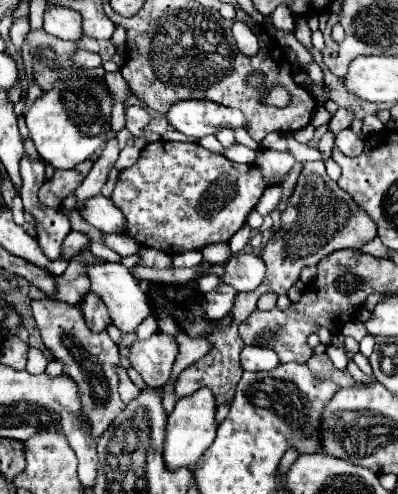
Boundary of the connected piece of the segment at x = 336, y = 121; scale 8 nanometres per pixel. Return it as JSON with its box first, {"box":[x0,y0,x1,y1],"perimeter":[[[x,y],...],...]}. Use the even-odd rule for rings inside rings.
{"box":[328,109,354,133],"perimeter":[[[338,109],[332,117],[332,121],[328,123],[328,127],[330,127],[330,131],[338,133],[340,129],[348,129],[352,121],[354,121],[354,111],[352,109]]]}

